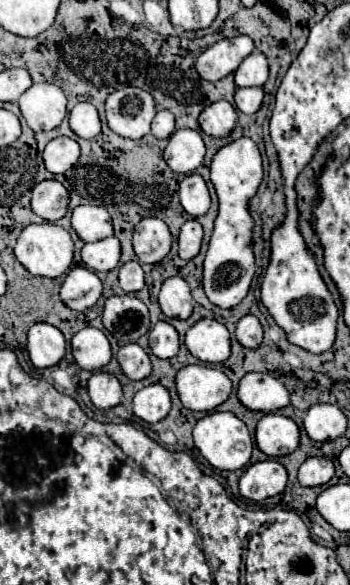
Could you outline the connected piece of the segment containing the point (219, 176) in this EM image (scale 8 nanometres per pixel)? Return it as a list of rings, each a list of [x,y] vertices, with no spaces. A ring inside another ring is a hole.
[[[240,137],[220,147],[210,163],[210,181],[214,183],[220,207],[204,259],[202,285],[210,303],[220,309],[232,309],[246,297],[256,271],[252,255],[252,217],[248,213],[248,199],[256,193],[262,181],[262,157],[254,141],[248,137]]]

